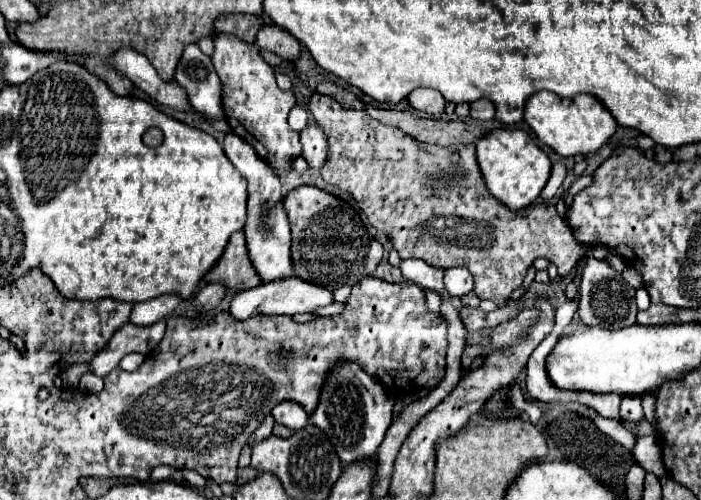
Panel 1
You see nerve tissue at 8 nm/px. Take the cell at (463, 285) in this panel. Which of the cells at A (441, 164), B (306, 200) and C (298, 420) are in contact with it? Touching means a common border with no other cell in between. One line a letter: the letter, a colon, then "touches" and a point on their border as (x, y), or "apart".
A: touches (466, 269)
B: apart
C: apart

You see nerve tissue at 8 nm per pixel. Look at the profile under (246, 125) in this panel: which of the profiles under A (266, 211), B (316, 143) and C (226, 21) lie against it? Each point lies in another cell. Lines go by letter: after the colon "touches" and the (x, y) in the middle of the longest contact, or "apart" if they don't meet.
A: touches (247, 142)
B: touches (300, 144)
C: touches (236, 36)

